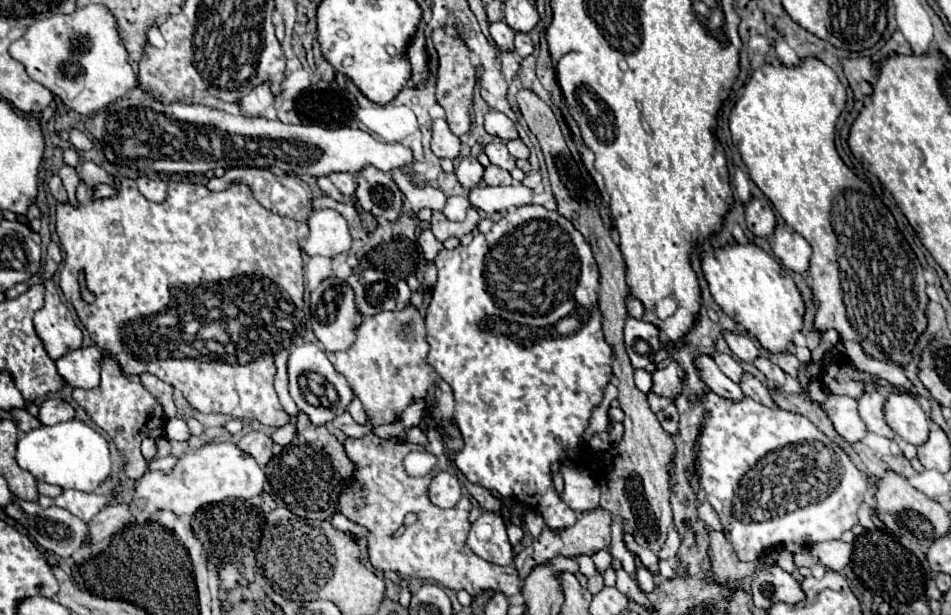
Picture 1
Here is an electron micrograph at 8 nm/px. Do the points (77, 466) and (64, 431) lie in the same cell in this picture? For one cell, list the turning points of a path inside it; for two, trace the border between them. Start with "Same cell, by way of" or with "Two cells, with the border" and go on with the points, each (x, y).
Same cell, by way of (68, 449)

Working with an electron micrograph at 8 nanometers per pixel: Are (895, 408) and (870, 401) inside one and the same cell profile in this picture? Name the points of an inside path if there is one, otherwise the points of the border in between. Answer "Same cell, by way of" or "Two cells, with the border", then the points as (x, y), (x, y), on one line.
Two cells, with the border (886, 397), (886, 404), (884, 405), (885, 420), (887, 421), (887, 424), (891, 427), (891, 430), (893, 430), (893, 432), (897, 435), (897, 438)

